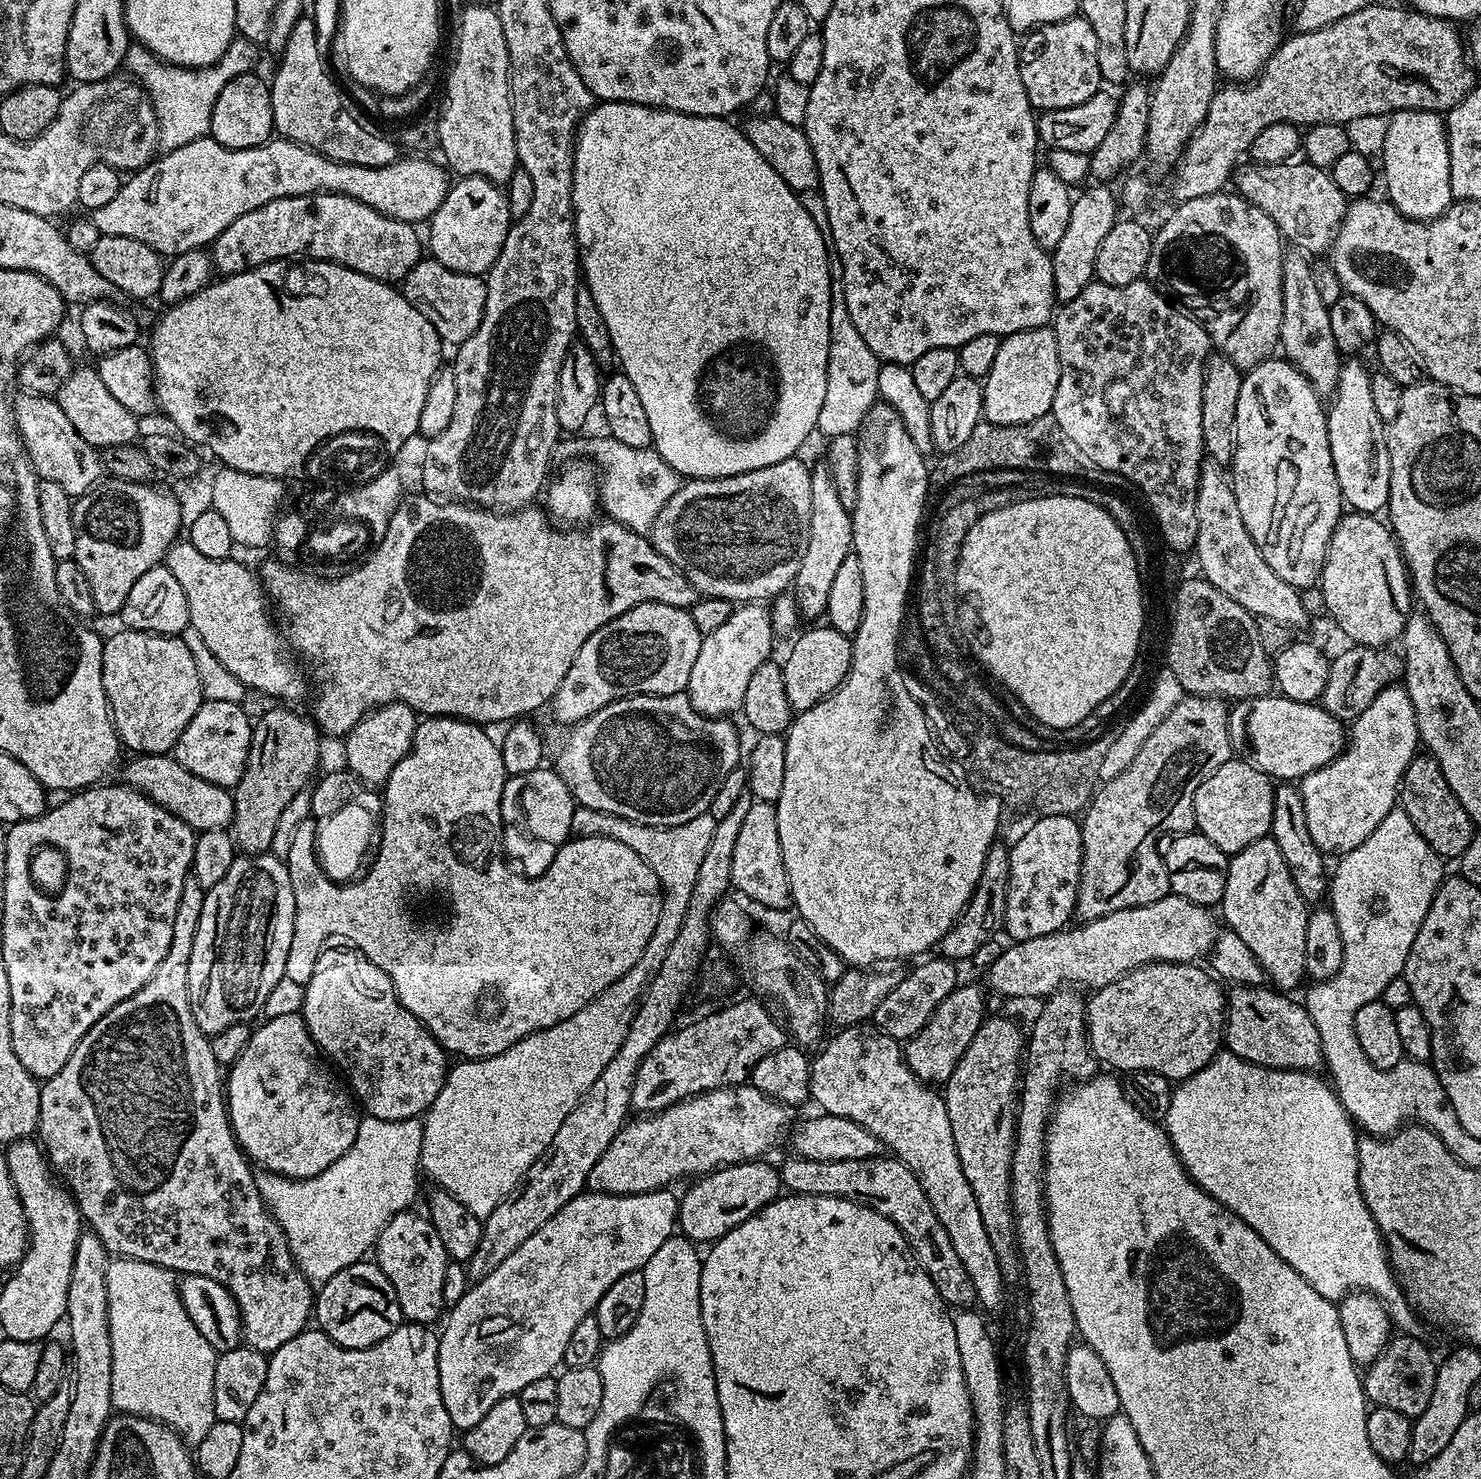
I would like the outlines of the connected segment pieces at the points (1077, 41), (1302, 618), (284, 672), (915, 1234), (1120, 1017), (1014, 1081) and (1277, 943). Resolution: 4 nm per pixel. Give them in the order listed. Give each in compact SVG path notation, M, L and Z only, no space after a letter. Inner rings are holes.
M1077 14L1069 20L1044 24L1023 37L1018 48L1022 86L1026 86L1028 101L1036 110L1051 110L1078 106L1101 91L1098 70L1098 38L1090 30L1090 22Z
M1205 459L1198 478L1198 538L1194 557L1200 563L1199 575L1204 577L1238 602L1239 606L1257 618L1281 623L1291 630L1304 628L1310 623L1306 606L1302 606L1301 589L1282 582L1266 558L1258 550L1242 514L1238 511L1238 498L1234 498L1232 482L1225 469L1212 459Z
M187 538L168 549L166 567L174 578L178 578L178 586L182 586L186 594L190 627L198 630L202 642L206 642L214 658L218 658L218 662L222 662L222 666L226 666L226 670L230 670L230 674L234 674L245 689L252 691L253 688L256 692L277 696L280 702L292 702L288 700L296 700L303 694L304 678L296 669L297 661L286 651L281 629L278 624L276 629L272 621L270 601L257 573L255 576L236 558L206 558L194 550Z
M888 1154L865 1160L838 1162L791 1159L779 1165L780 1183L789 1193L802 1196L833 1196L855 1204L867 1204L878 1214L890 1218L894 1226L898 1226L912 1250L912 1255L924 1267L945 1304L968 1306L973 1303L974 1293L970 1278L958 1254L954 1254L954 1246L950 1246L950 1238L942 1222L938 1222L918 1178L914 1178L912 1171L902 1161Z
M1196 962L1147 964L1110 982L1110 986L1095 989L1086 1000L1086 1023L1088 1047L1097 1061L1101 1065L1121 1068L1124 1074L1153 1072L1173 1082L1190 1078L1209 1064L1222 1048L1226 992L1221 981L1207 967L1200 967L1204 966Z
M992 1014L985 1018L978 1034L974 1034L974 1042L966 1046L966 1054L962 1054L958 1066L954 1066L954 1074L950 1074L948 1083L943 1085L942 1095L950 1118L950 1130L954 1134L954 1146L958 1150L958 1162L962 1162L970 1190L974 1190L974 1199L978 1201L978 1210L982 1213L982 1226L986 1226L990 1246L1000 1259L1001 1267L1009 1273L1018 1268L1016 1231L1012 1225L1010 1166L1012 1150L1016 1147L1016 1105L1022 1079L1022 1057L1026 1052L1026 1032L1006 1015Z
M1271 838L1250 842L1229 859L1226 890L1222 901L1227 927L1246 942L1247 949L1261 964L1267 983L1285 994L1305 983L1306 922L1309 905L1298 894L1294 878L1282 858L1282 850Z

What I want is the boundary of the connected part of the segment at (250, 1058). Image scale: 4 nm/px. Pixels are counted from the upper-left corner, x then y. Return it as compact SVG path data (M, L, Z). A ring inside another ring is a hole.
M300 1012L270 1017L263 1023L261 1028L257 1027L253 1031L246 1050L242 1050L240 1057L227 1069L228 1123L236 1135L237 1144L244 1149L244 1155L249 1161L257 1165L260 1163L261 1169L277 1172L279 1176L305 1180L322 1174L326 1166L334 1166L334 1162L338 1162L338 1158L342 1158L342 1154L354 1146L362 1116L349 1089L341 1083L337 1073L329 1067L320 1049L312 1041Z

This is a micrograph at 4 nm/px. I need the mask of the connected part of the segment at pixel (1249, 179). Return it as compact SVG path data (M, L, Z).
M1307 162L1247 163L1241 163L1235 169L1235 191L1254 206L1265 211L1273 219L1280 235L1289 245L1295 246L1305 254L1327 253L1349 205L1342 190L1334 186L1331 171Z

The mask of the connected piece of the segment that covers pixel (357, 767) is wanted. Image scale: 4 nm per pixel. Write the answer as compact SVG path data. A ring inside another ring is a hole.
M383 704L381 708L367 712L358 726L354 726L354 730L343 737L344 756L348 759L347 771L353 772L361 785L383 786L390 778L394 766L398 766L398 762L402 762L402 758L411 752L417 723L418 713L405 704Z

